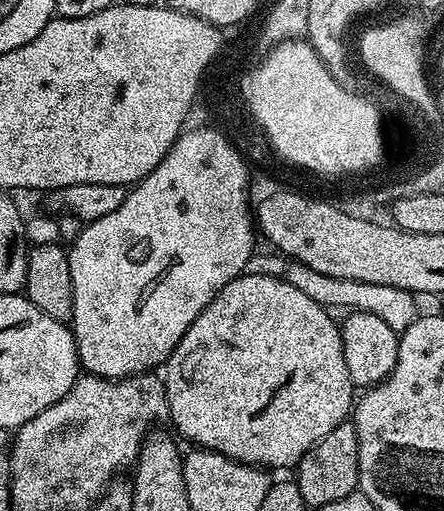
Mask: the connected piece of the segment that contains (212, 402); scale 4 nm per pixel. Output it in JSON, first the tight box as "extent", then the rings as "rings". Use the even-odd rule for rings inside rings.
{"extent":[162,272,353,468],"rings":[[[244,272],[239,277],[229,280],[229,284],[225,284],[225,288],[221,288],[215,293],[215,299],[203,309],[201,316],[197,316],[197,320],[193,320],[193,324],[189,324],[185,336],[181,336],[177,348],[173,348],[173,352],[167,358],[165,363],[167,374],[162,375],[162,380],[163,387],[167,389],[167,399],[169,400],[169,412],[171,413],[169,422],[170,425],[175,425],[174,433],[180,439],[188,438],[191,444],[196,447],[224,454],[225,457],[232,458],[235,462],[244,462],[247,466],[260,468],[294,467],[303,459],[305,452],[309,452],[309,448],[313,448],[313,444],[317,444],[325,436],[329,436],[329,432],[333,432],[333,428],[337,428],[337,424],[348,421],[353,410],[353,394],[351,398],[353,387],[349,380],[349,367],[345,364],[339,326],[327,315],[330,313],[324,307],[309,300],[309,296],[305,296],[305,292],[293,288],[293,284],[289,284],[286,277],[274,278],[271,274],[251,273]]]}

